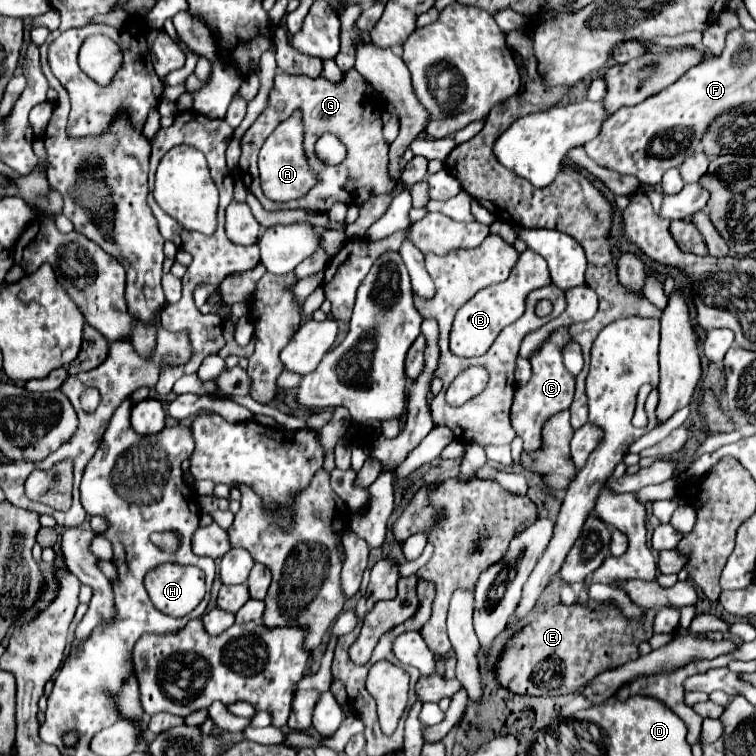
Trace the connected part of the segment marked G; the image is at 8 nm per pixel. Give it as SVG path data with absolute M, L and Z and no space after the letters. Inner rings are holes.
M356 69L348 71L344 75L342 83L330 83L324 77L308 79L308 77L294 77L294 75L286 75L286 73L278 73L274 77L274 87L270 89L266 109L258 115L258 119L242 135L242 141L240 141L242 155L240 155L240 165L238 165L244 185L250 187L250 191L258 197L258 201L262 203L264 209L268 209L268 211L278 209L278 203L270 201L262 193L258 165L256 165L258 151L260 151L262 143L266 141L266 137L282 121L286 121L286 117L290 117L294 111L302 113L304 153L306 153L306 159L308 159L310 167L314 169L314 173L318 173L318 185L314 185L314 189L310 189L310 193L306 193L306 197L300 197L298 201L282 203L280 205L282 209L312 209L312 211L328 213L336 201L360 205L374 195L390 193L394 183L388 177L388 147L390 145L382 137L382 119L380 119L382 107L378 107L376 99L366 97L364 93L366 93L366 81L362 79L362 75L356 73ZM324 131L336 133L340 137L340 141L346 145L348 157L342 165L336 165L336 167L326 165L324 167L322 161L316 159L314 143L316 143L318 135L322 135Z

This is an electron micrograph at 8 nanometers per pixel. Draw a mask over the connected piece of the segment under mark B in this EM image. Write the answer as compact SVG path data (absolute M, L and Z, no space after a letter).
M524 251L518 257L518 263L514 265L510 277L504 283L480 289L466 305L462 305L454 317L452 331L450 331L450 351L458 357L478 357L484 355L498 333L514 319L520 317L525 311L526 295L531 291L543 287L543 283L551 283L548 266L543 257L538 257L534 251Z

